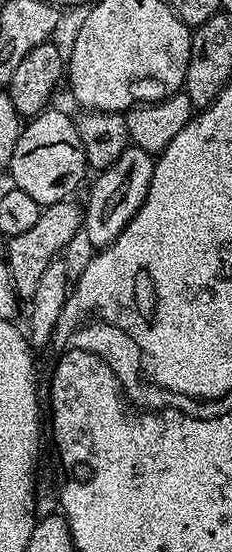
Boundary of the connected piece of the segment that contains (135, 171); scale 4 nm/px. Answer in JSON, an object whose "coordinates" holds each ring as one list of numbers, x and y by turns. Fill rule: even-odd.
{"coordinates":[[130,144,111,164,111,168,100,171,89,190,89,199,84,199,83,209,85,220,83,228,87,232,88,239,95,248,110,246,117,239,119,232,127,228,129,221,139,212,147,192,151,188,151,176,155,165,154,155,143,152,143,148]]}

